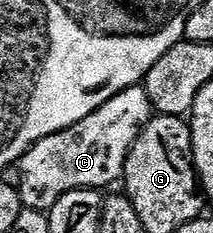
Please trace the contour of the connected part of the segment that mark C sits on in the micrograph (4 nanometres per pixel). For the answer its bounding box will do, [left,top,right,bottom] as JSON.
[20,84,151,212]

